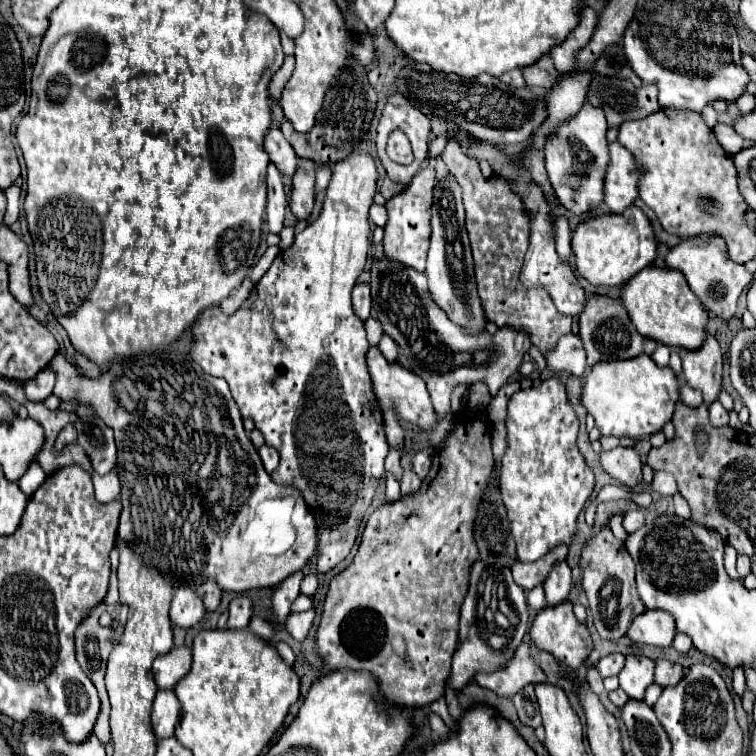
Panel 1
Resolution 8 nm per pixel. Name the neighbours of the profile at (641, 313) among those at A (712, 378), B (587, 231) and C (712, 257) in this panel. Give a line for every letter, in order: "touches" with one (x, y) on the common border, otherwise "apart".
A: touches (694, 348)
B: touches (635, 274)
C: touches (690, 287)

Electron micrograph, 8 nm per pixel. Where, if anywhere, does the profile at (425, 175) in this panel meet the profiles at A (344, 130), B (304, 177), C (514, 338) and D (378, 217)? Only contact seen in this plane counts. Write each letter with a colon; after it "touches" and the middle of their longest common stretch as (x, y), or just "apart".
A: apart
B: apart
C: touches (403, 264)
D: touches (387, 215)

